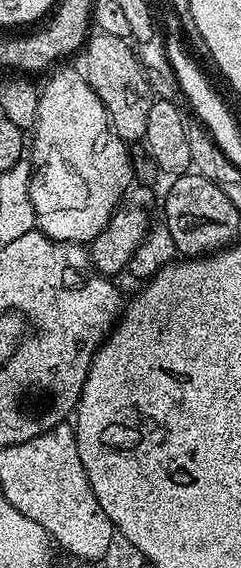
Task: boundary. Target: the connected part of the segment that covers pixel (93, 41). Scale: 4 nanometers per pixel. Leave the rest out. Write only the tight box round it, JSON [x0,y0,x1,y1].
[81,32,156,144]

